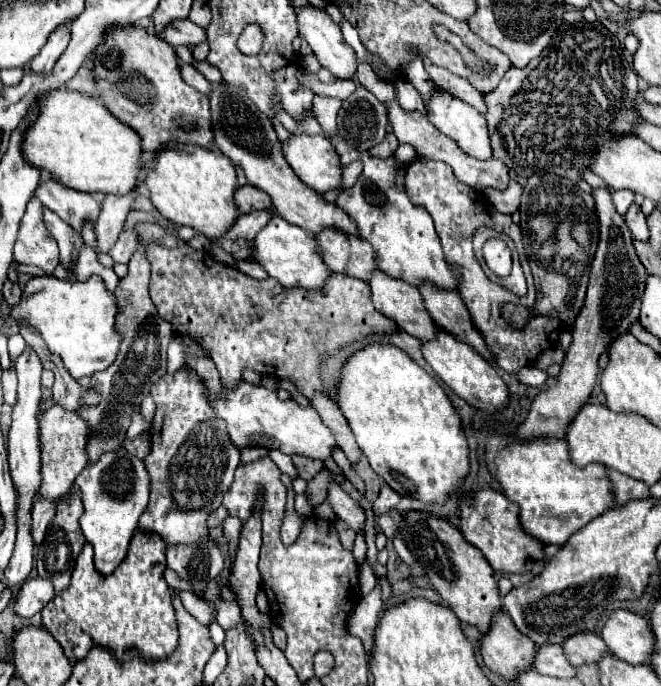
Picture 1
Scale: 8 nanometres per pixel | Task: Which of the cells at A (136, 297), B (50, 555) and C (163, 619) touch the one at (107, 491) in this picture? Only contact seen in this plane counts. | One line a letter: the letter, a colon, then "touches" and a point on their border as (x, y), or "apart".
A: touches (104, 452)
B: touches (81, 514)
C: touches (121, 560)

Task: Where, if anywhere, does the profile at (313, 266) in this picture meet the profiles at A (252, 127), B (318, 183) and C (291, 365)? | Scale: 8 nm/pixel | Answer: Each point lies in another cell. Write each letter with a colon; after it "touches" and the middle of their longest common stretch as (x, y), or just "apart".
A: touches (294, 224)
B: apart
C: touches (299, 286)

